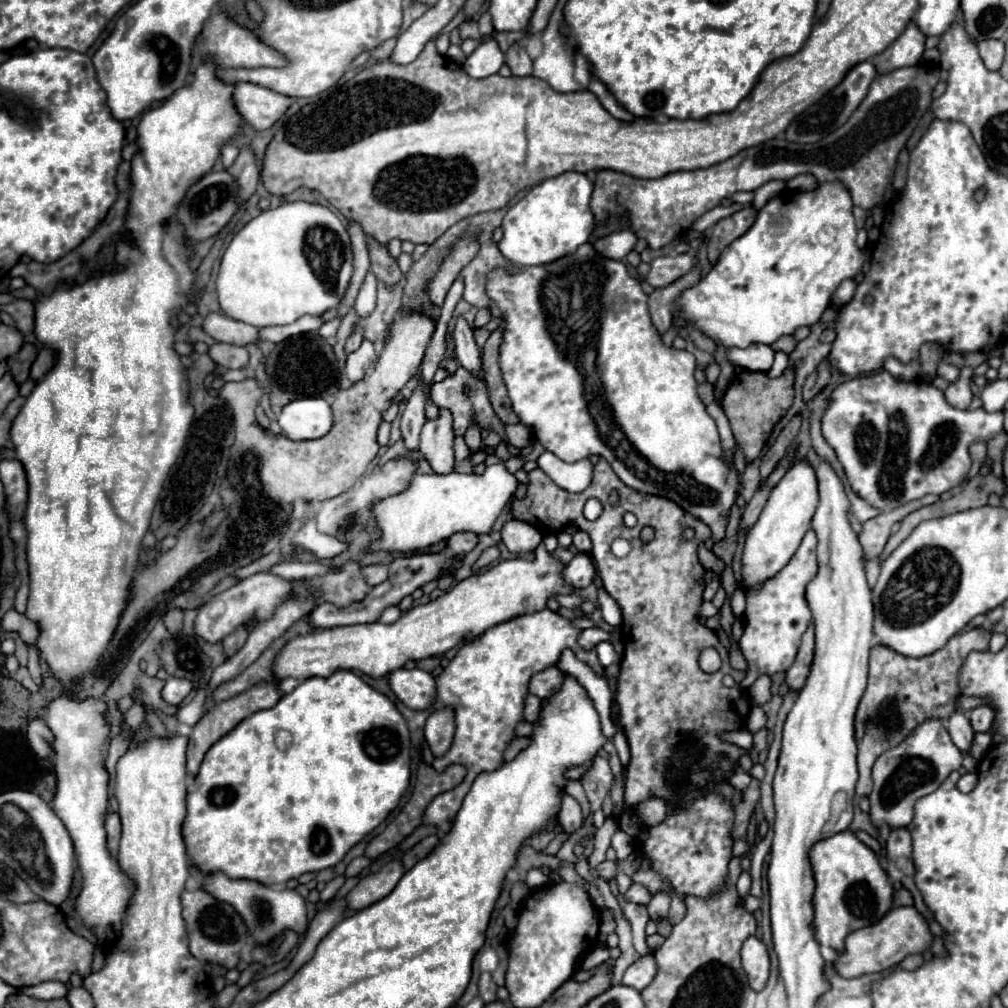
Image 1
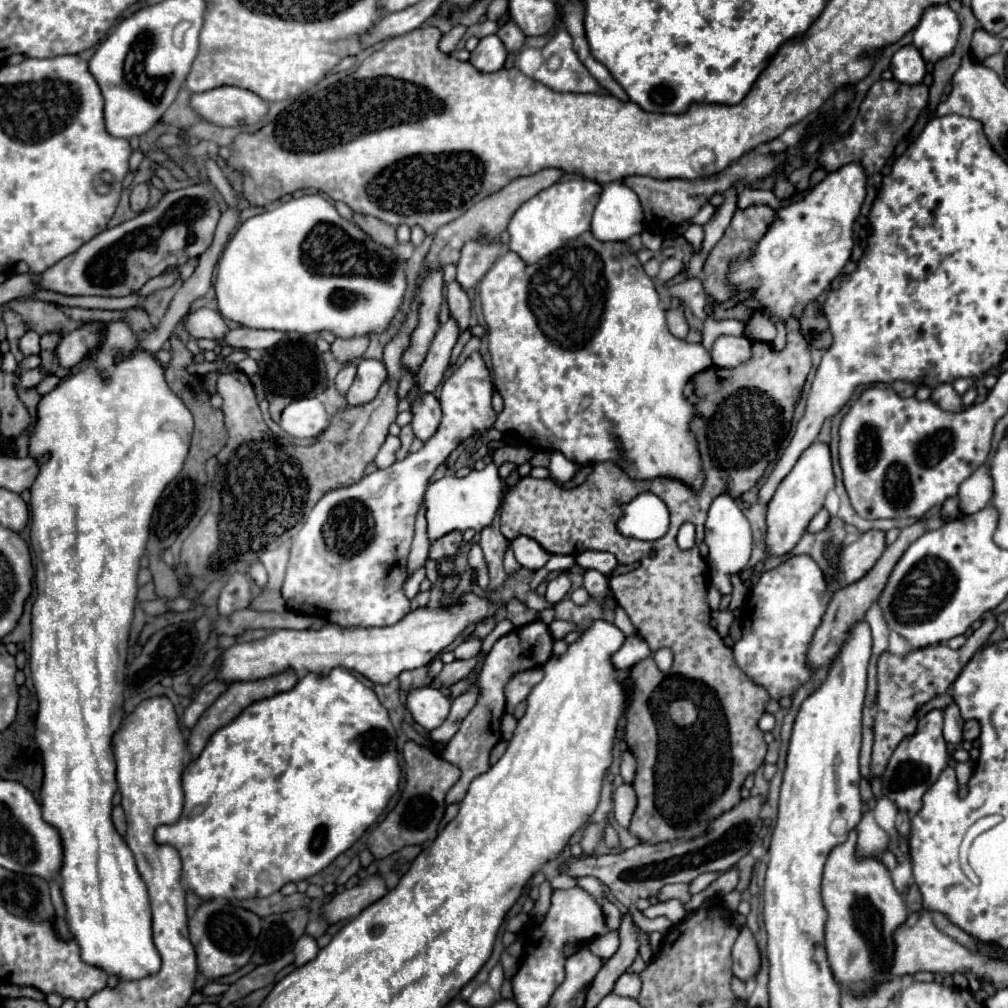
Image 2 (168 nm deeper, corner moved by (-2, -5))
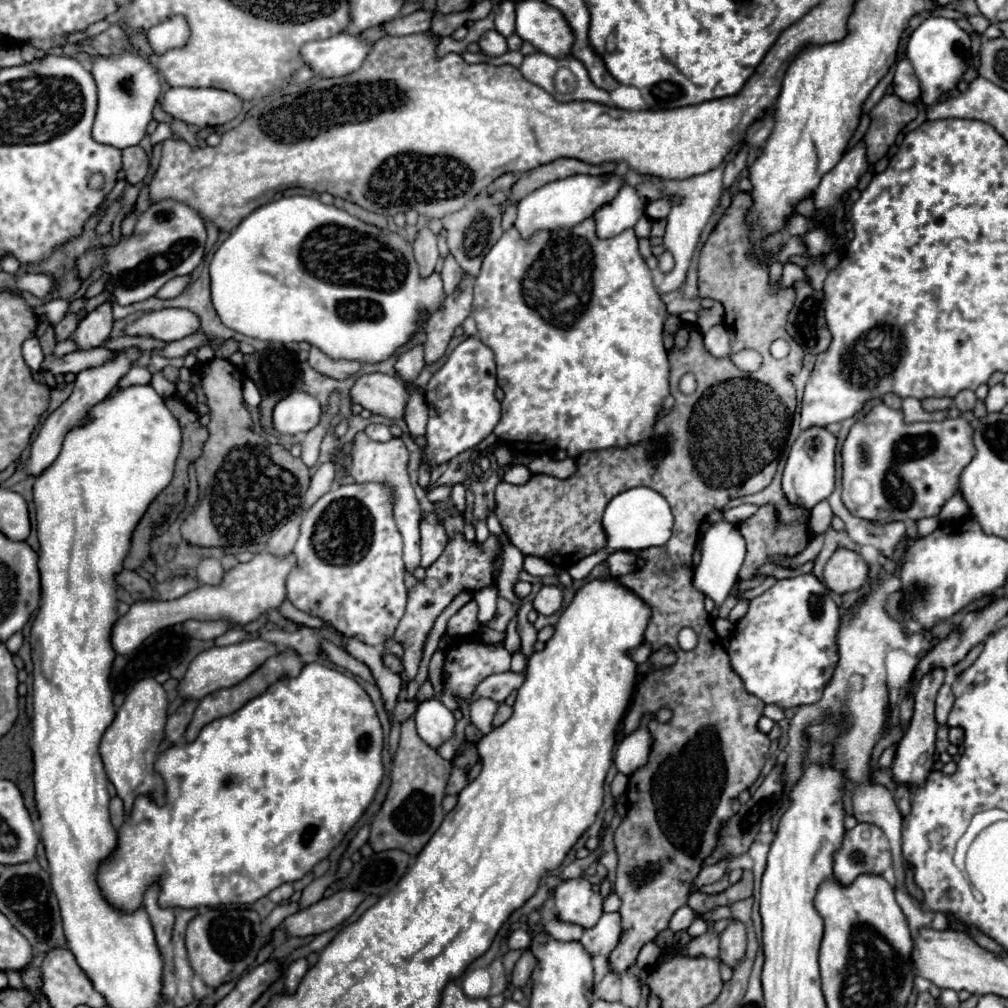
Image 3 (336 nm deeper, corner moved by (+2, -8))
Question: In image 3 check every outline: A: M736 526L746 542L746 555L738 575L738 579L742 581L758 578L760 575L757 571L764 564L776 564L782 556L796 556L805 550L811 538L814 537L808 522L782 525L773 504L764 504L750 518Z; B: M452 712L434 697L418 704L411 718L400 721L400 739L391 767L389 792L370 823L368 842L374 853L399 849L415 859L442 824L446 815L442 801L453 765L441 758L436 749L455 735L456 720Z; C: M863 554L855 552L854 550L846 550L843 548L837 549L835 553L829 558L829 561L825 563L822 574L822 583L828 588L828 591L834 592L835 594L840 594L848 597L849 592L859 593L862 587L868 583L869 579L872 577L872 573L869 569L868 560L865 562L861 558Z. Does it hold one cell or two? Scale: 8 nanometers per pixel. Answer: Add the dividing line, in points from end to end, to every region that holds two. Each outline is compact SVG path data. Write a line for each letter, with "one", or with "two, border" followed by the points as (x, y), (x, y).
A: one
B: two, border (414, 715), (416, 733), (435, 749)
C: one

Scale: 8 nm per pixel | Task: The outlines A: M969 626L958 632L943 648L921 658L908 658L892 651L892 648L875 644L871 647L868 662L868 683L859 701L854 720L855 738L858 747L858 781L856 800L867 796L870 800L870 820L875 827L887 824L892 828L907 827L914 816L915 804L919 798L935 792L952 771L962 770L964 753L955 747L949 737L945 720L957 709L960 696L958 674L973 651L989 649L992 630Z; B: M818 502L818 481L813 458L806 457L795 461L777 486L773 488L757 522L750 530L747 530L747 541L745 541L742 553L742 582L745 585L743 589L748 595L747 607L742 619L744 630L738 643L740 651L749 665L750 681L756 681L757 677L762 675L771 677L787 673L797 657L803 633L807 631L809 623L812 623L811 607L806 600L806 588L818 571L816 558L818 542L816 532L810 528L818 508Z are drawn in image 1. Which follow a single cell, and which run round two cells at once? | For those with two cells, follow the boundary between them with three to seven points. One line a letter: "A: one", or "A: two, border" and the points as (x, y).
A: two, border (944, 720), (925, 719), (905, 739), (887, 749), (871, 768), (873, 783), (867, 796)
B: two, border (810, 528), (783, 567), (758, 588), (747, 588), (745, 590)

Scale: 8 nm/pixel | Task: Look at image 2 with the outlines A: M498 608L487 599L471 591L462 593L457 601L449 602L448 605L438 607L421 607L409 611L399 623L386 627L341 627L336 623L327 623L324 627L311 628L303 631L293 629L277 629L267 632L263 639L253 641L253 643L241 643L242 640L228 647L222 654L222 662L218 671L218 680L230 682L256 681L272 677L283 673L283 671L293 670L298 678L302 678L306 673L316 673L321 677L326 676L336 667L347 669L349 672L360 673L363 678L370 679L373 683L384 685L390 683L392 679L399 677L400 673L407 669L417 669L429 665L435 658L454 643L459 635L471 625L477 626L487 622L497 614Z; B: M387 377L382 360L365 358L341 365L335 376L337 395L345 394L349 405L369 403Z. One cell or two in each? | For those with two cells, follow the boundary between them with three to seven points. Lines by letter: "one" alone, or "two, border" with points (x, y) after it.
A: one
B: two, border (357, 361), (353, 380), (345, 394)

